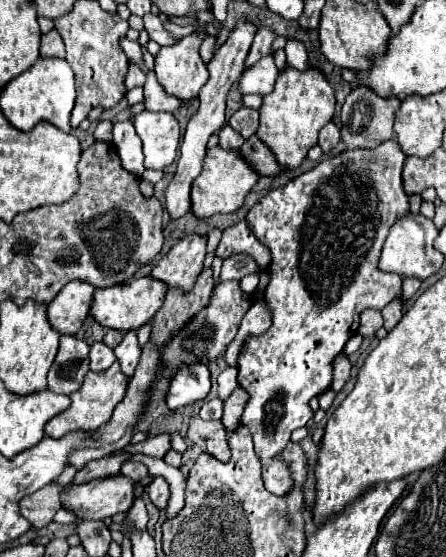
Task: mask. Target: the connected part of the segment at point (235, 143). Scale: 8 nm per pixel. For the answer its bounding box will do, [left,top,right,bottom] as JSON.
[220,125,246,149]

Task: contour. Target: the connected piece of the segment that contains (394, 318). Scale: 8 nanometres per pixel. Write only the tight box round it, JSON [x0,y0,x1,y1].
[382,295,402,331]

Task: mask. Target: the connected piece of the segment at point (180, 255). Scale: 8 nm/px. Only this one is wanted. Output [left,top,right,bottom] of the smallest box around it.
[152,235,206,291]

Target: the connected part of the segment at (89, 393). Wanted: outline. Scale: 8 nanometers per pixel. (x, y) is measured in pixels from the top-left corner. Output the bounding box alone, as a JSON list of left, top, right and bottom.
[46,361,130,439]

